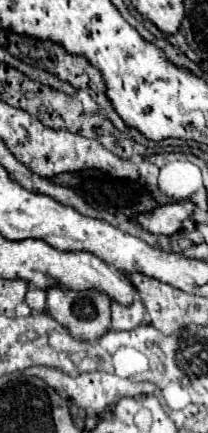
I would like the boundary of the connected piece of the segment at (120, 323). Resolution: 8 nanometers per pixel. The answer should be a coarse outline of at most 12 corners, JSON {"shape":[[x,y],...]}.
{"shape":[[112,302],[112,330],[134,330],[144,324],[144,304]]}

